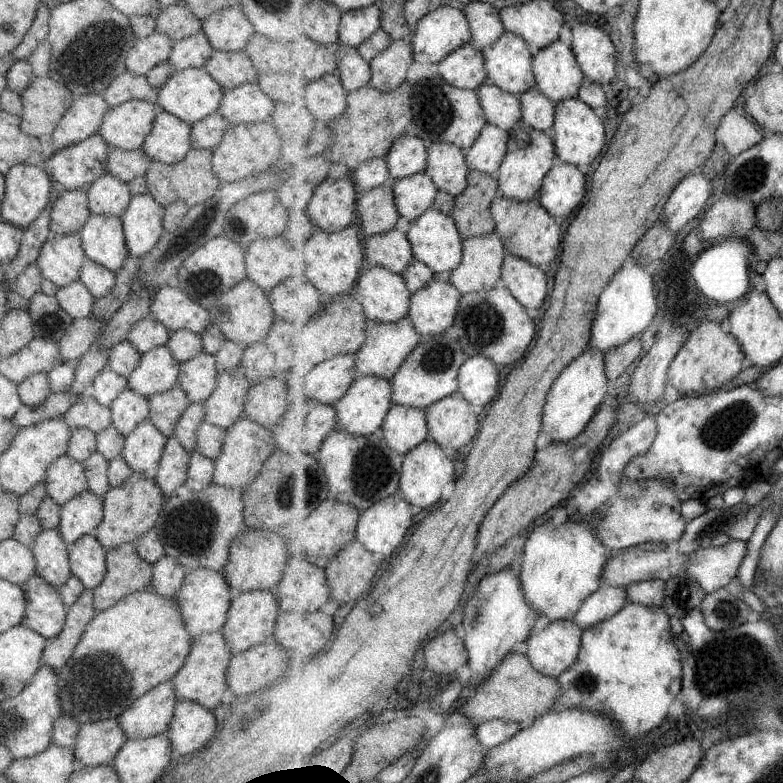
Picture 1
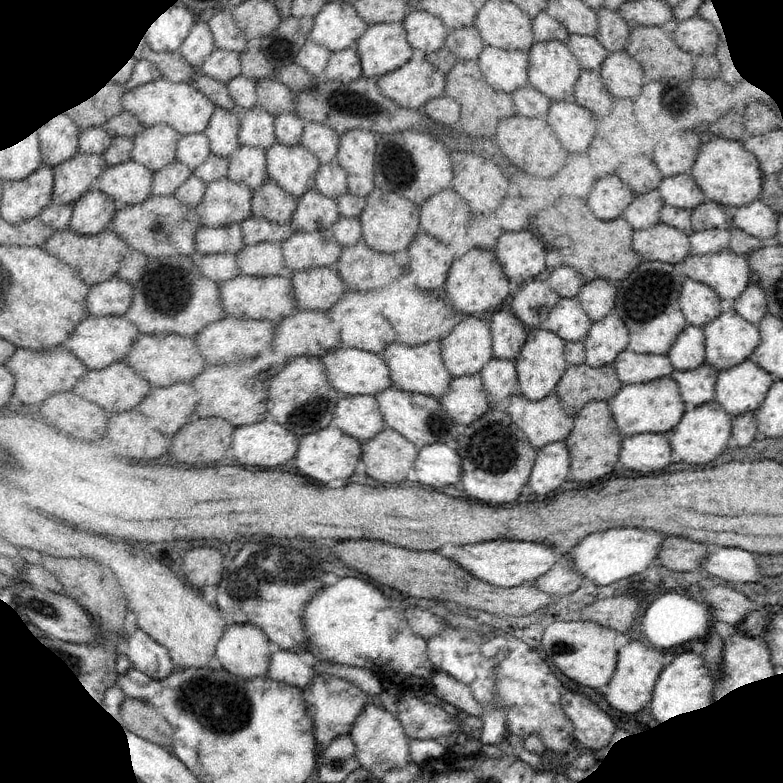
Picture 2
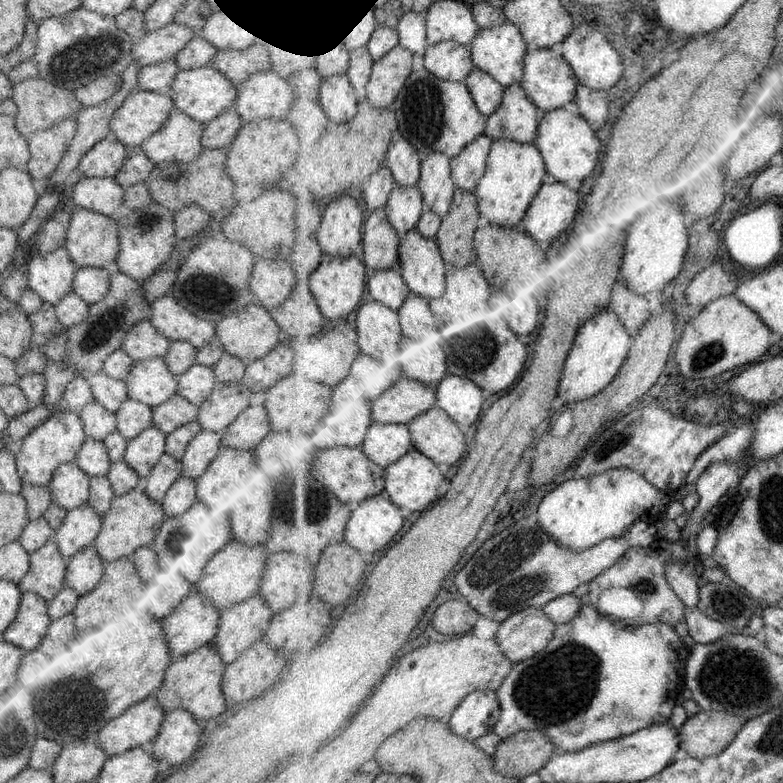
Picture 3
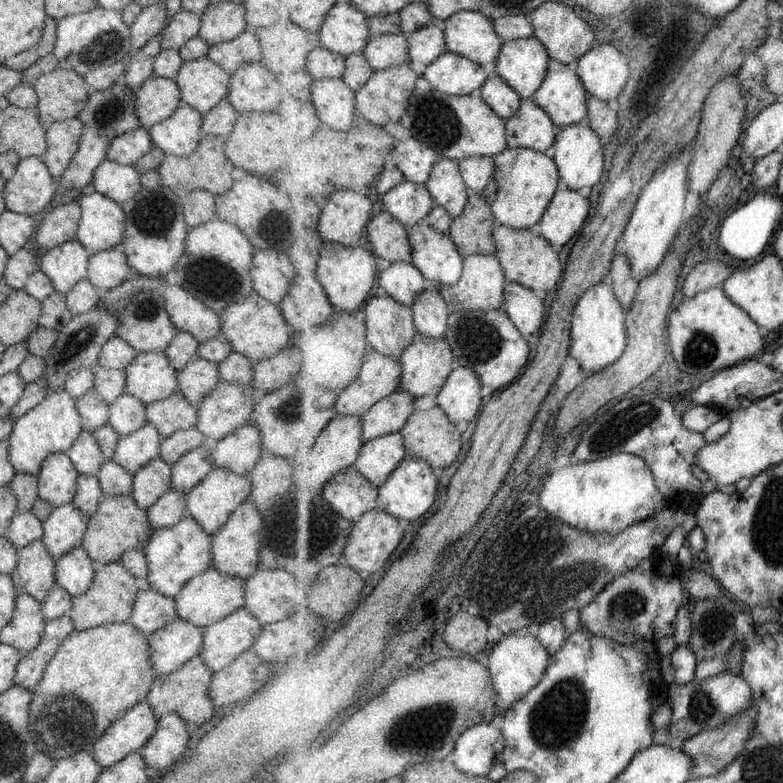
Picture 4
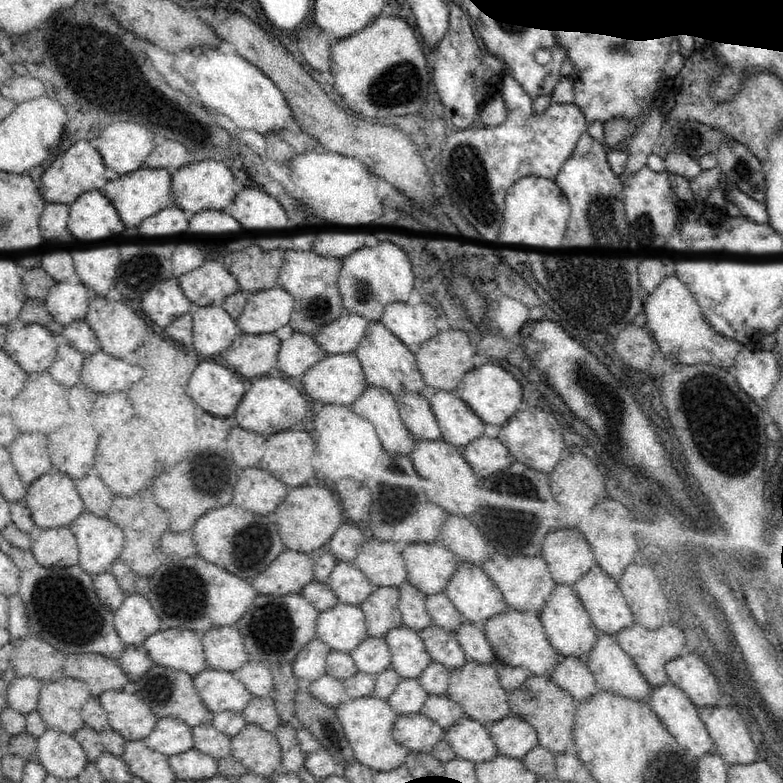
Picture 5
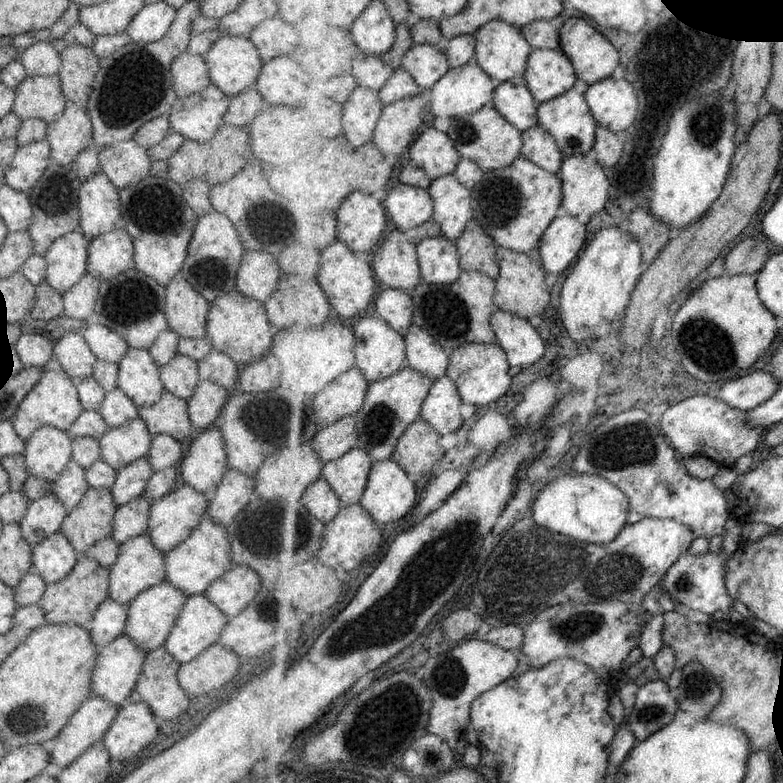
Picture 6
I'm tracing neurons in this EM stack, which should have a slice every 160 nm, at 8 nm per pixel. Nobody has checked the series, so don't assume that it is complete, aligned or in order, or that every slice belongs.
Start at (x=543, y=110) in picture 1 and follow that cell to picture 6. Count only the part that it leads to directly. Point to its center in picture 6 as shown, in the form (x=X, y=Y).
(x=539, y=148)

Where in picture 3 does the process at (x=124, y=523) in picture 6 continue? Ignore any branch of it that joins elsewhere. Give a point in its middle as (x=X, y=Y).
(x=181, y=495)

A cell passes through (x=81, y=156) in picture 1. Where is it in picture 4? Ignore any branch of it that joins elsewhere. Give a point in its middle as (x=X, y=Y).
(x=126, y=148)

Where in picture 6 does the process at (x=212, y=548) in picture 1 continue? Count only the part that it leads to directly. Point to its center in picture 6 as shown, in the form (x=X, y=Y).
(x=138, y=567)

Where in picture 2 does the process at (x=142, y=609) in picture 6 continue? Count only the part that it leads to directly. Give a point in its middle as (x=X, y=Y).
(x=164, y=360)

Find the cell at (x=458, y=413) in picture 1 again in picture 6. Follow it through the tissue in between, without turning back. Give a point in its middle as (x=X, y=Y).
(x=419, y=450)

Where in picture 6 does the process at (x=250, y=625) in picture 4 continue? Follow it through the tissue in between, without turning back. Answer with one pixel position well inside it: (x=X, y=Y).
(x=197, y=627)

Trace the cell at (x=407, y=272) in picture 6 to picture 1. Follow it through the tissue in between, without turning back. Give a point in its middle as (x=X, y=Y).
(x=378, y=213)

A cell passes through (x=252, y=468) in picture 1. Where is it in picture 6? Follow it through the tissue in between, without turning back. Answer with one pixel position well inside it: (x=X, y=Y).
(x=170, y=520)

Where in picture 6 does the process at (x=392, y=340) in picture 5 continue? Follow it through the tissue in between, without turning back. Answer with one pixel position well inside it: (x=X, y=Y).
(x=393, y=405)

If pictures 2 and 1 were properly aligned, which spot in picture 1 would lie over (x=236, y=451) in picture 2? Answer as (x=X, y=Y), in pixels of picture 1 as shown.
(x=370, y=557)

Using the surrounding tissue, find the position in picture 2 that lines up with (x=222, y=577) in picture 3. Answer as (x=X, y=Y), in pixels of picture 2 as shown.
(x=137, y=344)

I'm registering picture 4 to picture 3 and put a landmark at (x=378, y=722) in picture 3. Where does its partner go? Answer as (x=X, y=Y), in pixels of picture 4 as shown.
(x=383, y=739)

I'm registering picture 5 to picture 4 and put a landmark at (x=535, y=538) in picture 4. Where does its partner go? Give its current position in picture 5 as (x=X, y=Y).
(x=563, y=264)

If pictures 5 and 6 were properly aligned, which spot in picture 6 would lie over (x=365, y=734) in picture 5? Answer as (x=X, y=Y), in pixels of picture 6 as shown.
(x=45, y=407)

